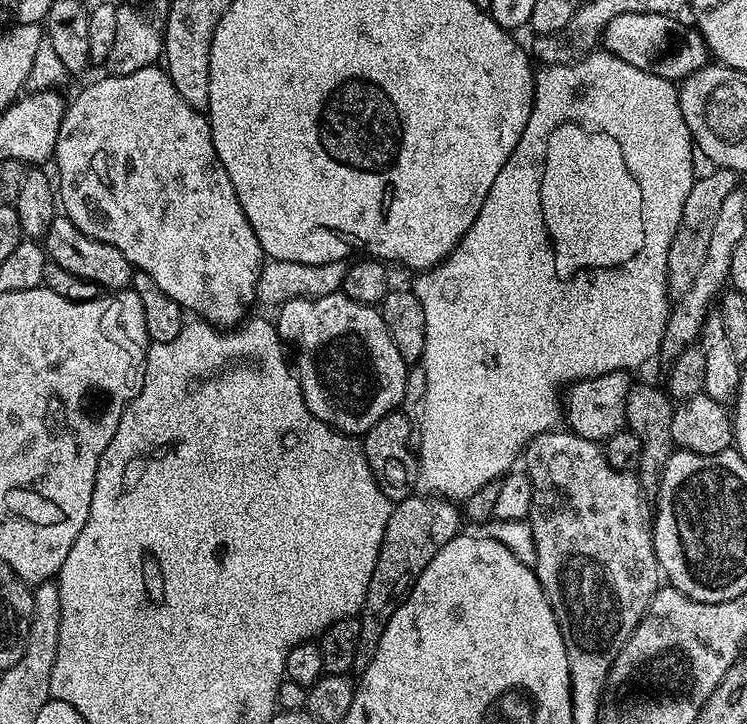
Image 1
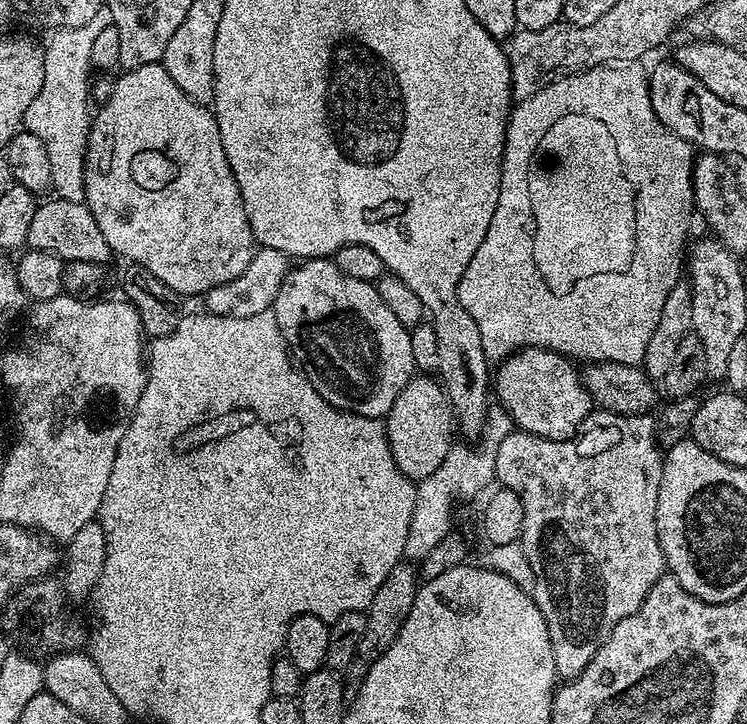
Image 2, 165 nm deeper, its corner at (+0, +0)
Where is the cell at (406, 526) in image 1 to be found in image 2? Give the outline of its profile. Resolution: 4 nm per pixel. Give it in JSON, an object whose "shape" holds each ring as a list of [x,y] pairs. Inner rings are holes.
{"shape":[[[408,562],[397,564],[394,570],[390,570],[386,582],[382,582],[382,586],[378,586],[378,594],[374,594],[374,598],[366,610],[368,621],[364,637],[362,642],[358,642],[356,656],[342,676],[345,705],[352,704],[354,698],[358,698],[358,690],[362,690],[362,682],[366,678],[368,667],[387,650],[390,642],[394,642],[394,638],[398,638],[398,630],[402,630],[402,622],[406,622],[406,614],[410,614],[410,606],[414,606],[417,587],[417,569]]]}

